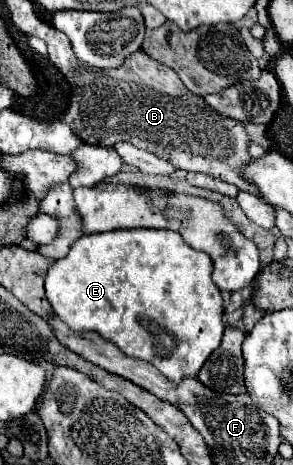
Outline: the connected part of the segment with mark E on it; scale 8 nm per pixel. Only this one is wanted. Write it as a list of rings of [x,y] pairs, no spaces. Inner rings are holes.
[[[116,229],[84,235],[72,243],[70,253],[58,259],[46,275],[46,297],[54,315],[72,331],[94,331],[118,345],[128,357],[152,363],[170,381],[196,377],[208,355],[220,347],[224,303],[212,281],[212,259],[192,249],[176,231],[166,229]]]

